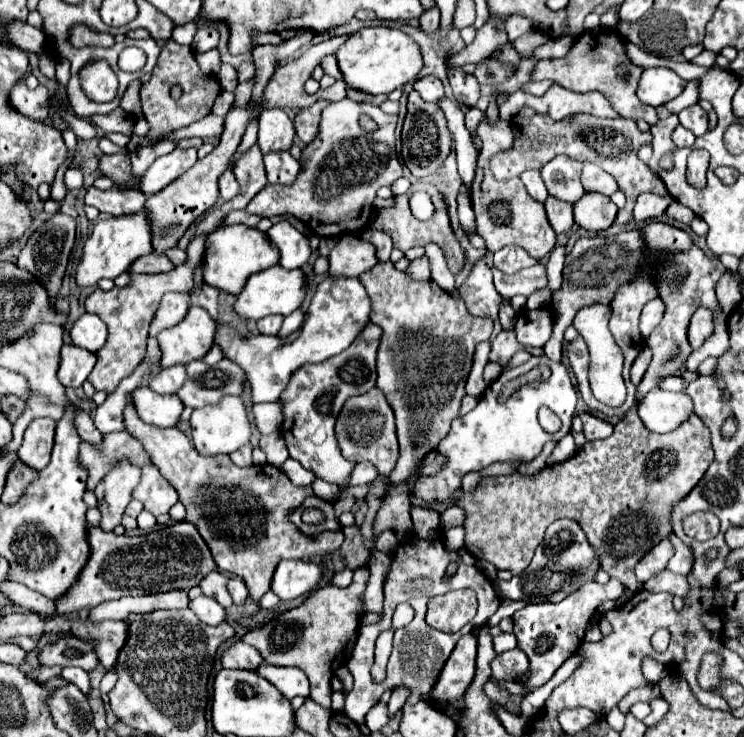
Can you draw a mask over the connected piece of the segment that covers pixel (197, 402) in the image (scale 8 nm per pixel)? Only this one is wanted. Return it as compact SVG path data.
M223 358L215 366L207 366L203 360L193 360L187 364L189 380L177 390L183 406L201 408L205 404L217 404L221 396L235 394L243 390L245 372L231 360Z

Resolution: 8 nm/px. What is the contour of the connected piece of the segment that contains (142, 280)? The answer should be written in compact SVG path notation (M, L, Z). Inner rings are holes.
M197 236L187 248L185 264L181 264L165 274L131 274L131 284L127 288L109 290L109 292L95 290L85 300L85 310L91 314L97 314L109 328L109 340L105 342L105 346L101 350L95 352L97 364L95 364L93 372L89 374L89 382L95 386L95 390L107 390L111 394L115 390L115 386L137 368L137 364L145 356L149 324L153 320L153 314L155 314L163 294L169 290L187 292L189 288L193 288L193 268L197 268L197 264L201 264L203 250L205 250L205 236Z

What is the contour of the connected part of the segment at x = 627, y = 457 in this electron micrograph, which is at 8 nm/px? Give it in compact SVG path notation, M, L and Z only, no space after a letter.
M629 410L615 424L615 430L609 438L585 442L581 450L565 462L551 464L535 476L513 472L497 478L481 478L475 490L461 490L455 498L455 504L465 512L465 550L477 560L487 560L495 564L499 570L521 574L529 566L537 544L543 540L545 528L557 518L573 518L581 524L591 546L597 550L601 558L601 568L617 580L621 580L625 588L637 592L641 584L633 574L635 564L659 540L667 538L667 534L671 532L671 504L683 498L703 478L711 462L713 448L709 428L705 426L705 422L701 422L701 418L695 412L693 416L689 416L689 420L685 420L685 424L681 424L681 428L669 434L655 434L643 426L643 422L637 416L637 410Z

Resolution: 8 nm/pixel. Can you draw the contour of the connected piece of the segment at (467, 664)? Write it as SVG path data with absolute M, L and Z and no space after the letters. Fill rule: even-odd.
M465 634L445 662L445 668L441 668L441 676L433 684L429 698L435 702L447 702L463 696L475 676L475 656L477 638L473 634Z

